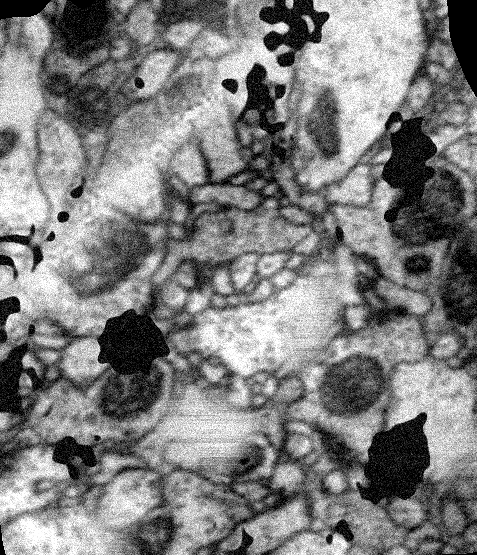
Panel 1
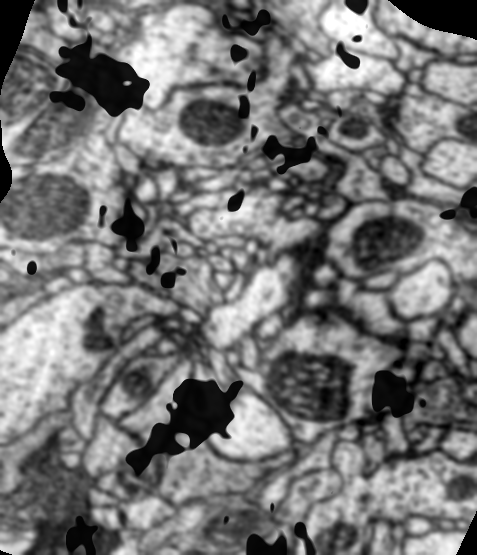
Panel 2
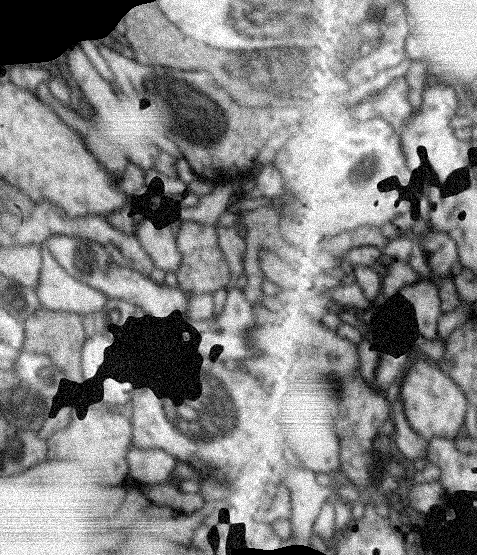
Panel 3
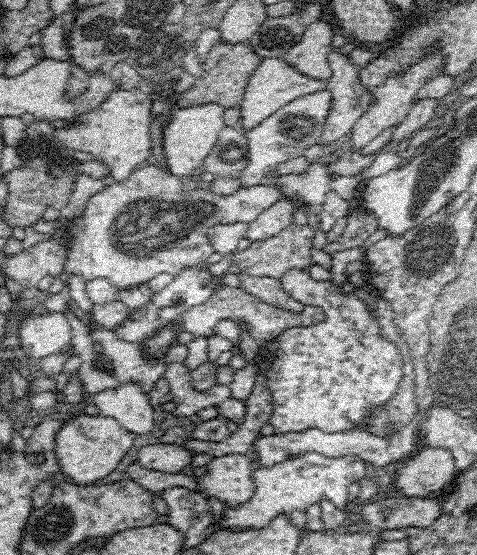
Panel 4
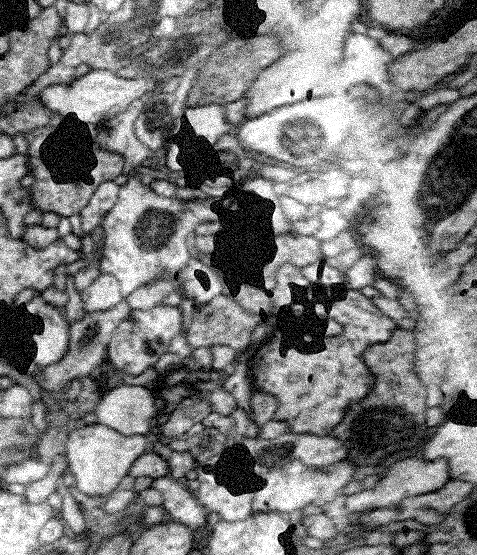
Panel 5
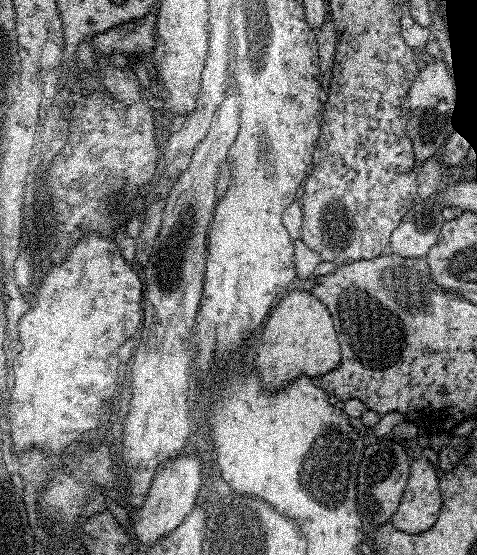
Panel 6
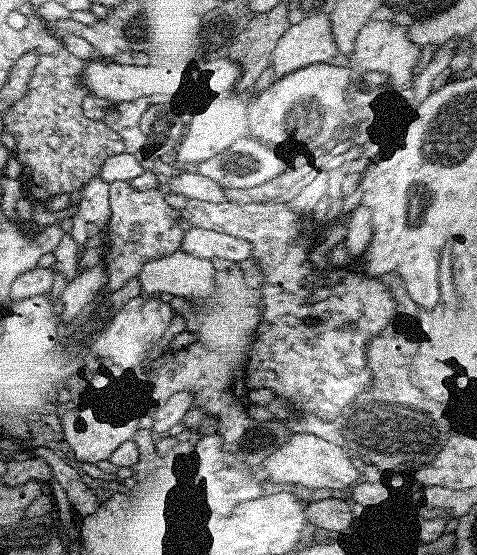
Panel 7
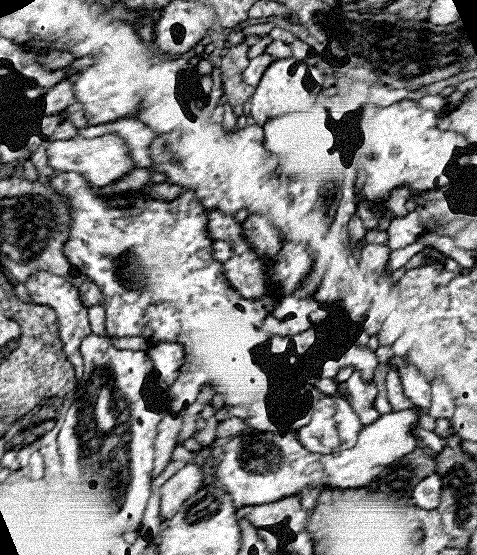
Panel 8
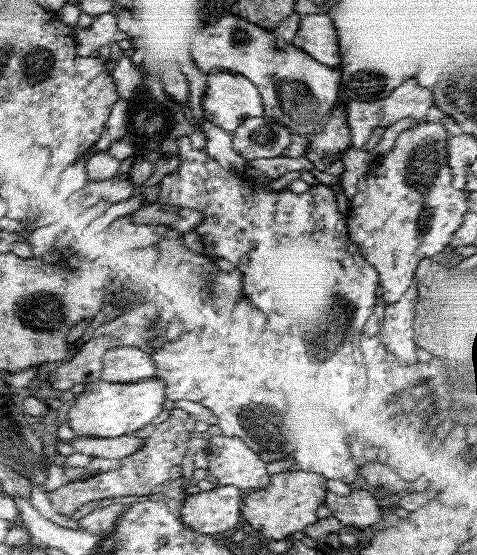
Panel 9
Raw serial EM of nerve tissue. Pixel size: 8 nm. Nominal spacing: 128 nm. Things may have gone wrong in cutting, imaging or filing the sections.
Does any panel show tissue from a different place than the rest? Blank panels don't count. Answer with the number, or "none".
6

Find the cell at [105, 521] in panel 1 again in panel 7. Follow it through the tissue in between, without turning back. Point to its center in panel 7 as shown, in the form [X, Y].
[91, 435]

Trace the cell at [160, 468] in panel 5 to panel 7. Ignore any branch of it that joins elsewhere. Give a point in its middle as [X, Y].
[129, 455]

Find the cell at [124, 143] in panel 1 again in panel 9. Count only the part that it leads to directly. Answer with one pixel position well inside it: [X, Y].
[264, 8]

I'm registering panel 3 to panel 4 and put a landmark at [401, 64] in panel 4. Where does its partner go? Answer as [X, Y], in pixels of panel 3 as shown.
[3, 151]

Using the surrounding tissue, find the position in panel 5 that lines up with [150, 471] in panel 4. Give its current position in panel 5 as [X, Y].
[155, 481]

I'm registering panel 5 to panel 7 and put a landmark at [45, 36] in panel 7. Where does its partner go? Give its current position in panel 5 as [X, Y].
[65, 64]

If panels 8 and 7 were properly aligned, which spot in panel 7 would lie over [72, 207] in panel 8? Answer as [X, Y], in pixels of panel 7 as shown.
[352, 418]

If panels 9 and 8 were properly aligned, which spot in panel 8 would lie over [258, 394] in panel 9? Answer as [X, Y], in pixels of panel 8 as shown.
[201, 191]

